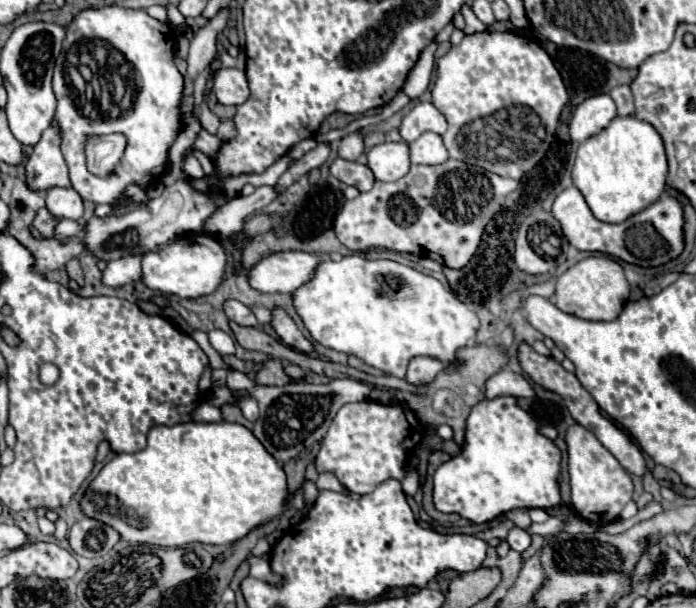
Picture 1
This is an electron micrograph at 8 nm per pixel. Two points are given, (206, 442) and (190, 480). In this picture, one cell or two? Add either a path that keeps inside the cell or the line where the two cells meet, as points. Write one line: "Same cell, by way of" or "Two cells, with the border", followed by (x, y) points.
Same cell, by way of (189, 460)

